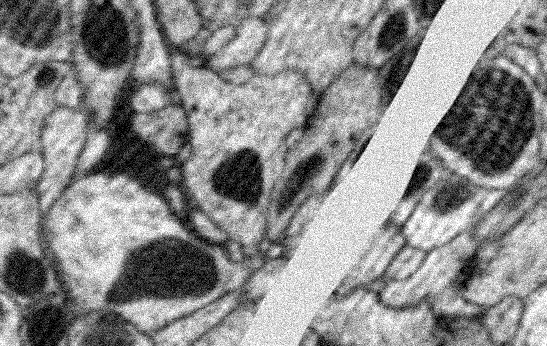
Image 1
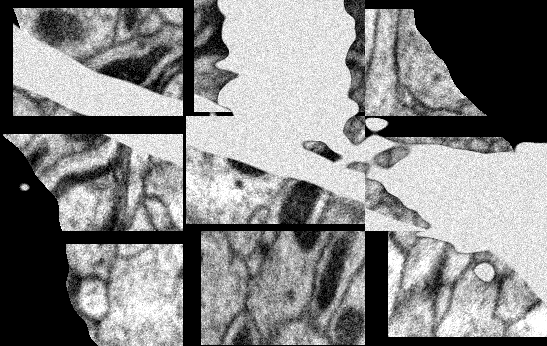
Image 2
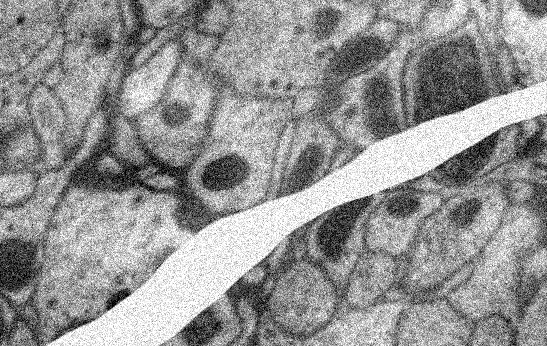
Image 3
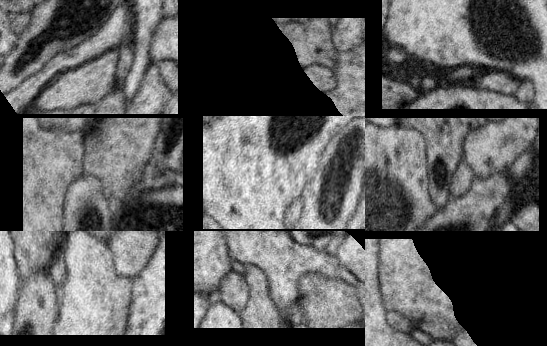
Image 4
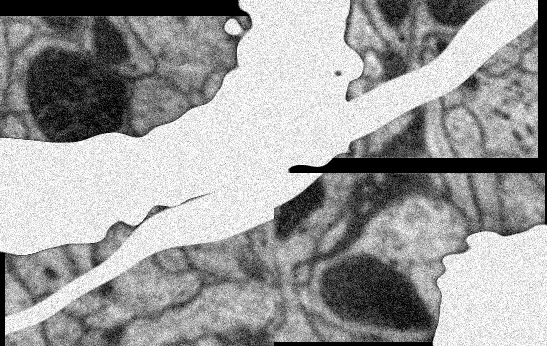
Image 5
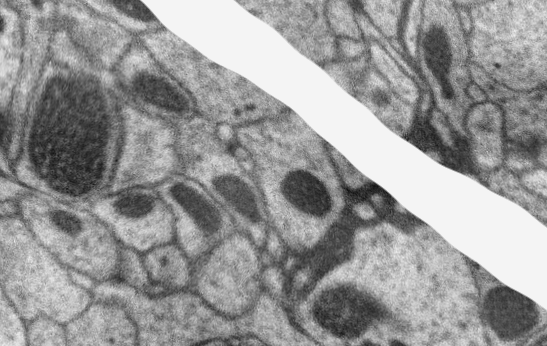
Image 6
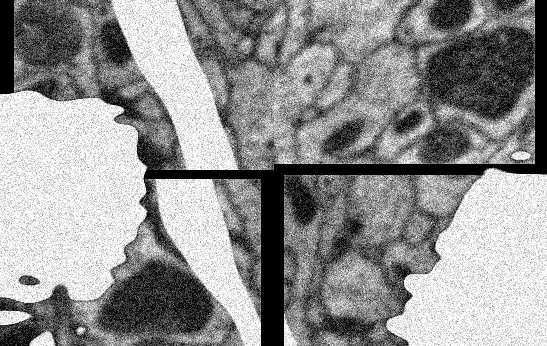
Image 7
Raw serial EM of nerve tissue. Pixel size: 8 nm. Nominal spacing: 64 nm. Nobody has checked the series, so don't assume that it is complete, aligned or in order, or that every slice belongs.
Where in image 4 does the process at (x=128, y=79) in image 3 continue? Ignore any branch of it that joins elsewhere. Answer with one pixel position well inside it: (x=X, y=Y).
(x=147, y=0)

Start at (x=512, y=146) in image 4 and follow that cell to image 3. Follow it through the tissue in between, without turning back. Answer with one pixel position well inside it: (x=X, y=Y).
(x=46, y=118)

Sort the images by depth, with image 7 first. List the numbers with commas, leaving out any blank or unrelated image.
7, 5, 1, 4, 2, 6, 3

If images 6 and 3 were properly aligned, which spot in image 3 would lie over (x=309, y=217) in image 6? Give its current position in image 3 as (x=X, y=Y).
(x=222, y=195)

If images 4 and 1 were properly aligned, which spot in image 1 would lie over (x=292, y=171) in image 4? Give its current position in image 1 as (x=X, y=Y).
(x=268, y=156)

